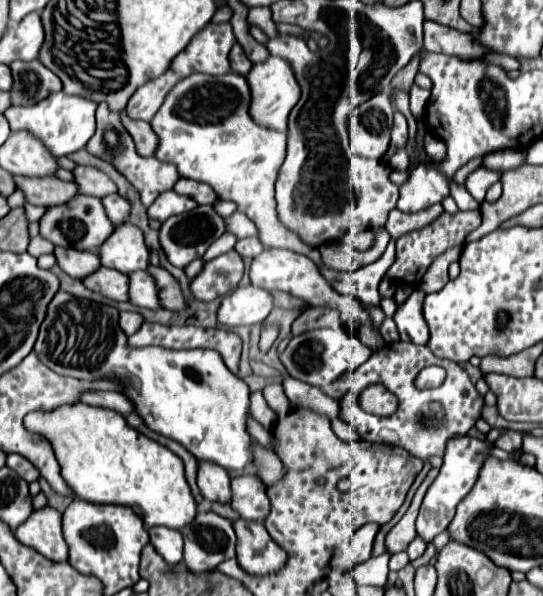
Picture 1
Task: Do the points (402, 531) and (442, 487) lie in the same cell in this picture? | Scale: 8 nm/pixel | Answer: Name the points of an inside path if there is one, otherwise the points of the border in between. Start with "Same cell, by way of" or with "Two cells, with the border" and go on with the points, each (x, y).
Two cells, with the border (418, 535), (416, 531), (417, 516), (419, 515), (426, 491), (438, 476), (439, 470)

